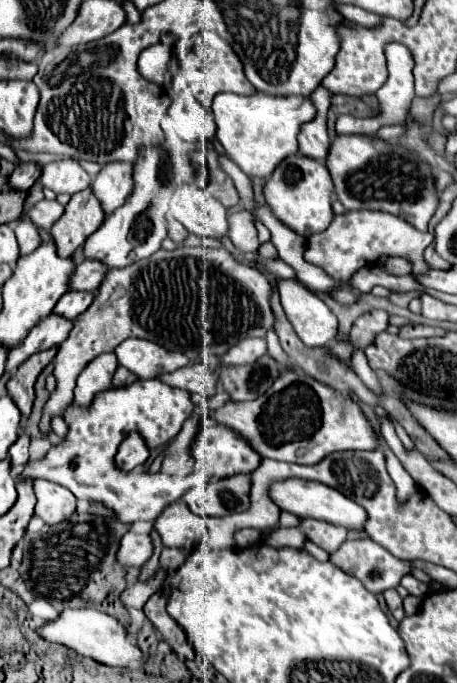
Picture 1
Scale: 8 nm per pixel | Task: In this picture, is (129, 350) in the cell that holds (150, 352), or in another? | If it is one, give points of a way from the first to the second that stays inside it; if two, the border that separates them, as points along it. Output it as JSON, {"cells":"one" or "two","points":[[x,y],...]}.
{"cells":"one","points":[[135,343]]}

